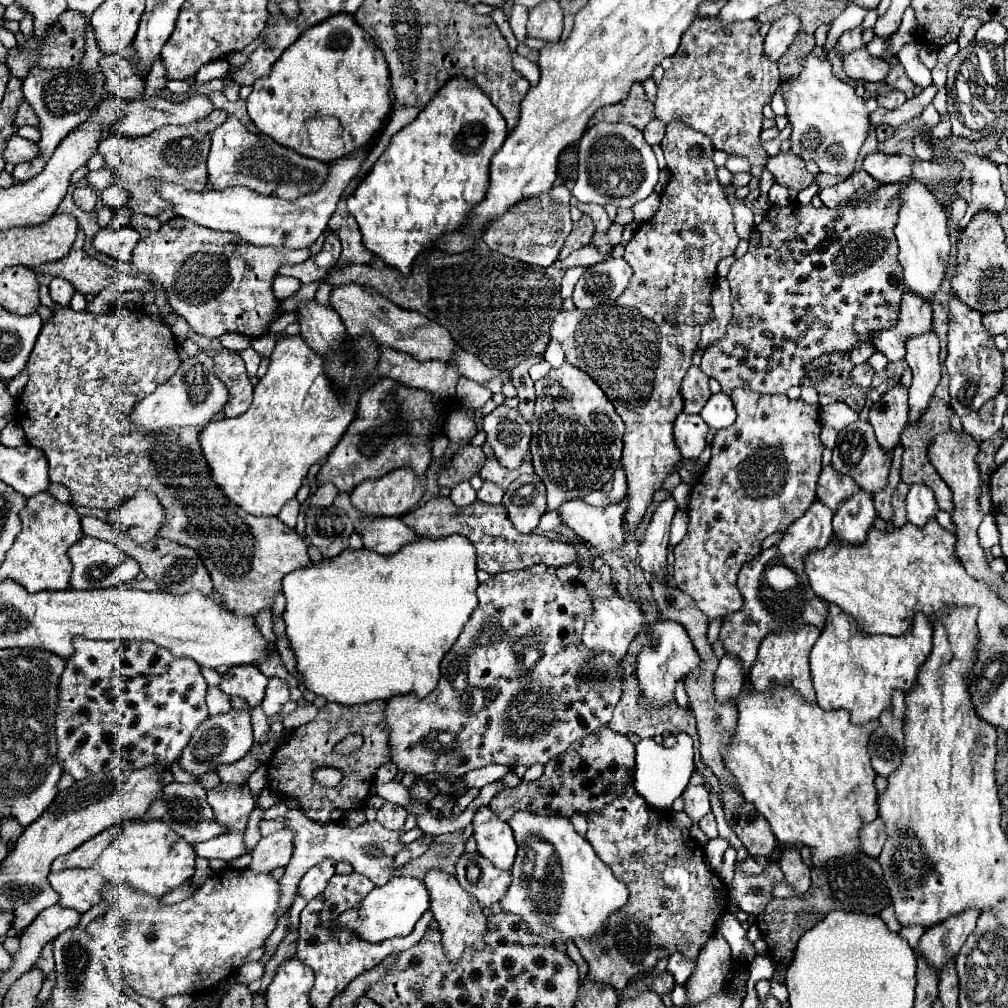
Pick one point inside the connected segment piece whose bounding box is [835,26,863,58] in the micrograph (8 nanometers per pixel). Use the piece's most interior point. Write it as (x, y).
(850, 40)

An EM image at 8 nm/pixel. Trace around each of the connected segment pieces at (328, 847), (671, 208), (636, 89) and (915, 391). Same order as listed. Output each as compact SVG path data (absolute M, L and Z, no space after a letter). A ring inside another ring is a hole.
M279 800L277 804L273 804L271 808L265 810L263 814L265 820L283 820L285 822L285 828L293 830L295 834L295 840L293 840L293 856L289 860L289 864L285 866L285 874L283 878L279 880L279 916L283 916L293 900L295 900L295 894L297 894L297 886L299 886L299 880L301 876L315 864L319 864L321 860L325 858L331 858L335 862L339 860L347 860L355 872L367 876L375 886L383 886L387 884L391 878L393 878L393 868L391 868L391 862L395 858L395 854L403 848L403 844L399 842L399 836L411 828L417 826L417 818L413 814L407 816L407 822L401 830L387 830L383 828L379 822L365 822L361 824L359 828L347 828L345 824L341 822L333 822L333 824L317 824L313 820L309 820L301 810L295 810L295 808L289 808L285 804L285 800Z
M669 124L661 148L667 158L671 182L661 194L659 212L643 222L635 236L625 244L625 262L633 268L629 288L615 302L596 308L573 312L563 310L551 324L551 338L557 340L565 352L565 358L587 372L599 388L613 402L617 414L625 422L623 434L623 470L627 474L627 510L625 522L631 530L643 520L653 494L661 490L665 478L677 472L681 454L673 442L673 422L683 412L681 380L691 368L691 358L701 338L701 328L711 320L711 288L715 286L715 272L721 258L731 256L739 244L739 236L733 226L733 208L727 202L727 194L717 180L717 166L711 160L713 144L701 132L687 128L687 124ZM693 144L703 146L701 158L691 158L689 148Z
M635 84L635 86L631 86L631 92L623 102L619 102L617 106L601 108L589 120L587 128L597 124L597 122L625 122L625 124L635 126L637 130L643 130L653 118L655 118L653 102L647 98L643 86Z
M935 332L909 338L905 362L913 370L913 384L909 386L909 424L919 424L919 418L929 408L933 392L941 380L939 340Z

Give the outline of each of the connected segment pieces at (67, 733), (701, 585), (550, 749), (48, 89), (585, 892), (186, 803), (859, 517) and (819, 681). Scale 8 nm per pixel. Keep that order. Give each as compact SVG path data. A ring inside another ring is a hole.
M75 638L75 656L71 656L67 660L67 668L61 676L61 688L59 688L59 708L57 708L57 720L55 720L57 744L59 744L57 756L63 762L65 772L69 772L75 780L83 780L97 772L111 772L115 768L137 770L137 768L145 768L145 766L171 766L179 758L181 750L189 744L195 728L199 728L199 724L209 718L205 696L207 696L207 682L201 674L201 666L195 664L195 660L175 658L175 656L171 656L171 652L167 652L165 648L159 648L157 644L151 644L151 642L135 642L135 640L95 642L95 640Z
M741 388L735 390L731 398L737 408L737 420L731 428L715 434L713 456L691 492L687 534L673 548L677 588L687 592L697 608L709 618L725 618L743 606L743 596L735 582L741 566L761 552L761 542L769 534L787 530L803 512L807 512L815 500L815 484L821 472L823 444L819 440L819 406L787 396L763 396Z
M525 570L523 572L501 572L495 574L489 582L479 584L477 588L477 598L479 606L473 610L467 626L463 628L459 640L455 646L443 656L441 660L441 678L437 688L423 700L417 700L415 696L395 696L387 700L385 706L385 726L389 730L389 750L391 750L391 760L401 772L413 772L417 778L427 776L427 774L445 774L445 776L465 776L473 768L487 766L491 762L495 764L507 764L507 766L533 766L533 764L547 764L547 760L559 756L563 750L567 750L569 744L573 744L579 738L585 738L591 734L595 728L609 724L613 716L613 708L617 706L623 690L623 674L621 666L609 656L609 654L593 654L583 642L581 642L581 632L585 618L591 614L591 598L585 592L583 584L573 580L563 584L557 576L553 574L541 574L541 576L531 576ZM439 734L451 734L455 740L455 750L453 748L441 748L439 744Z
M91 34L91 42L87 44L87 52L85 58L79 66L69 68L69 70L43 70L43 68L31 68L29 74L23 80L23 92L25 92L25 100L33 106L33 110L37 112L39 120L41 120L41 142L39 148L43 152L41 158L35 158L31 162L19 164L13 168L13 178L15 182L27 182L31 178L35 178L45 162L51 158L51 152L57 148L57 144L71 132L75 130L79 124L83 124L83 120L87 120L87 116L95 110L95 106L103 100L103 96L107 94L105 86L103 86L103 74L99 70L97 60L103 56L103 52L99 50L99 46L93 40Z
M517 812L509 826L519 848L511 866L513 882L501 900L501 908L521 916L527 930L551 946L573 942L577 936L585 940L601 938L611 912L627 904L625 884L599 860L593 846L575 832L569 818Z
M179 782L165 784L161 798L155 800L155 804L151 804L151 808L143 814L141 820L163 820L189 844L199 844L203 840L209 840L227 832L225 826L215 822L213 810L205 800L205 788L201 784L179 784Z
M857 492L833 516L833 534L837 540L851 546L859 546L867 540L869 530L875 526L877 512L873 508L873 496L867 492Z
M829 603L828 611L827 626L809 656L817 704L823 710L845 708L849 710L853 724L865 724L869 720L875 720L883 710L891 708L895 690L907 694L915 686L917 674L933 648L933 626L929 624L925 614L917 614L907 634L863 636L857 630L855 620L837 604Z

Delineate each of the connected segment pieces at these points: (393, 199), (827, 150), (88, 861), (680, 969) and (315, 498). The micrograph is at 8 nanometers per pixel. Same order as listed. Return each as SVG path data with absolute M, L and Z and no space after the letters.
M451 78L421 114L393 136L389 148L379 156L369 176L359 184L353 196L347 198L349 212L357 218L363 246L387 266L397 268L403 276L411 272L415 258L433 248L443 234L465 228L473 206L487 194L489 164L505 138L505 120L491 100L465 78Z
M819 46L815 48L815 58L809 56L805 60L799 78L781 82L781 90L787 104L787 120L793 126L791 152L803 160L815 160L825 174L849 178L855 170L859 150L871 130L865 100L855 94L853 86L833 76L831 62L823 56Z
M121 824L103 830L99 836L95 836L95 838L87 840L85 844L81 844L75 852L71 852L67 856L59 856L53 862L51 870L59 872L59 870L65 870L65 868L91 868L91 866L95 866L101 852L111 844L111 840L115 840L115 836L119 836L121 830L123 830Z
M671 954L669 956L669 964L667 964L667 972L673 974L675 984L685 984L691 976L691 972L695 970L695 962L687 960L683 954Z
M325 484L321 488L317 488L317 492L307 500L307 508L327 508L333 504L337 496L337 490L333 484Z

